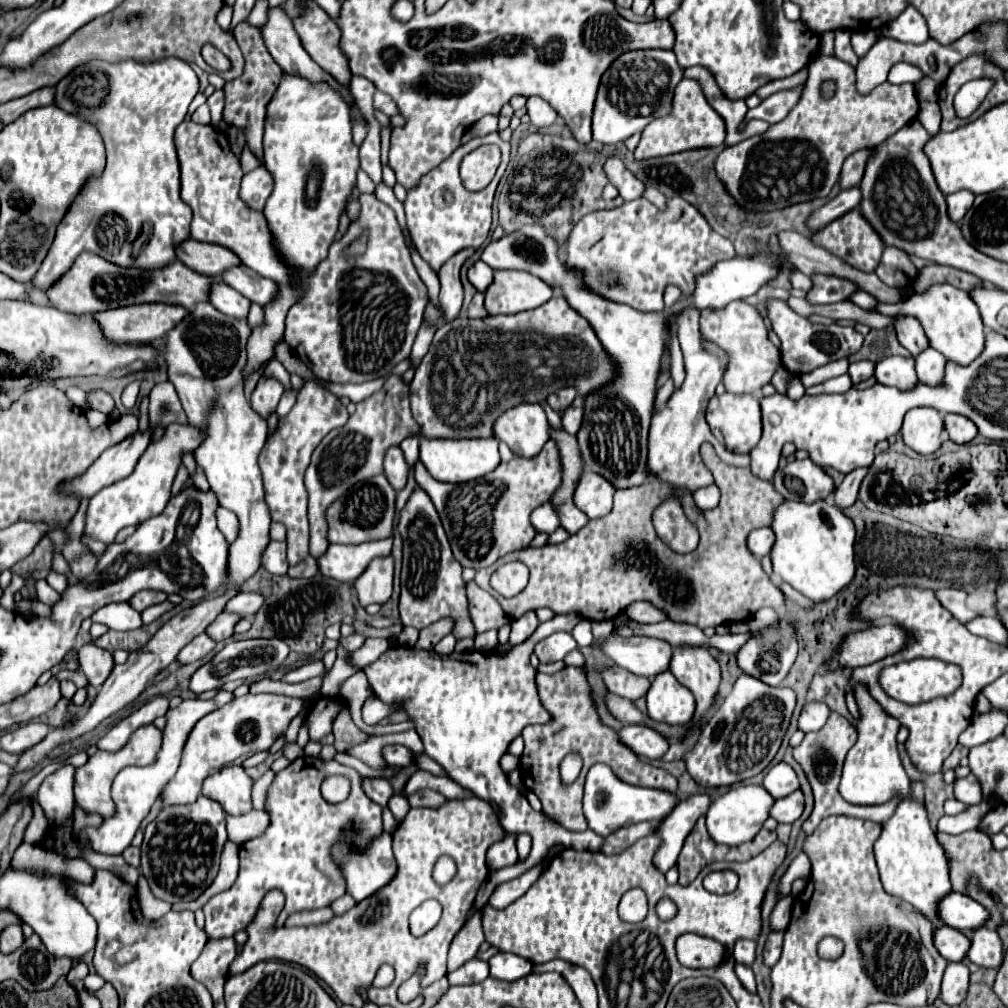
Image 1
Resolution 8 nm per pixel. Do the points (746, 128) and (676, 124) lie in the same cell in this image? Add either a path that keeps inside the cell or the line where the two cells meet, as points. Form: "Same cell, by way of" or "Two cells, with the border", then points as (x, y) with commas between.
Two cells, with the border (685, 77), (696, 79), (702, 85), (707, 101), (716, 112), (720, 113), (720, 116), (724, 117), (727, 130), (724, 142)

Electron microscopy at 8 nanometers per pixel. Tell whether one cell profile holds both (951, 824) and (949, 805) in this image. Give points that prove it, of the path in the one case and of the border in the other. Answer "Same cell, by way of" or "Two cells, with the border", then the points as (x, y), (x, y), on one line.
Two cells, with the border (945, 815), (963, 815), (964, 812), (970, 810), (970, 806)

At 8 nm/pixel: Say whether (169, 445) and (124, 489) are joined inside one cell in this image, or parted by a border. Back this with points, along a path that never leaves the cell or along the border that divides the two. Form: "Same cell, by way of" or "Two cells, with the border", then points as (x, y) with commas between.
Same cell, by way of (140, 476)

